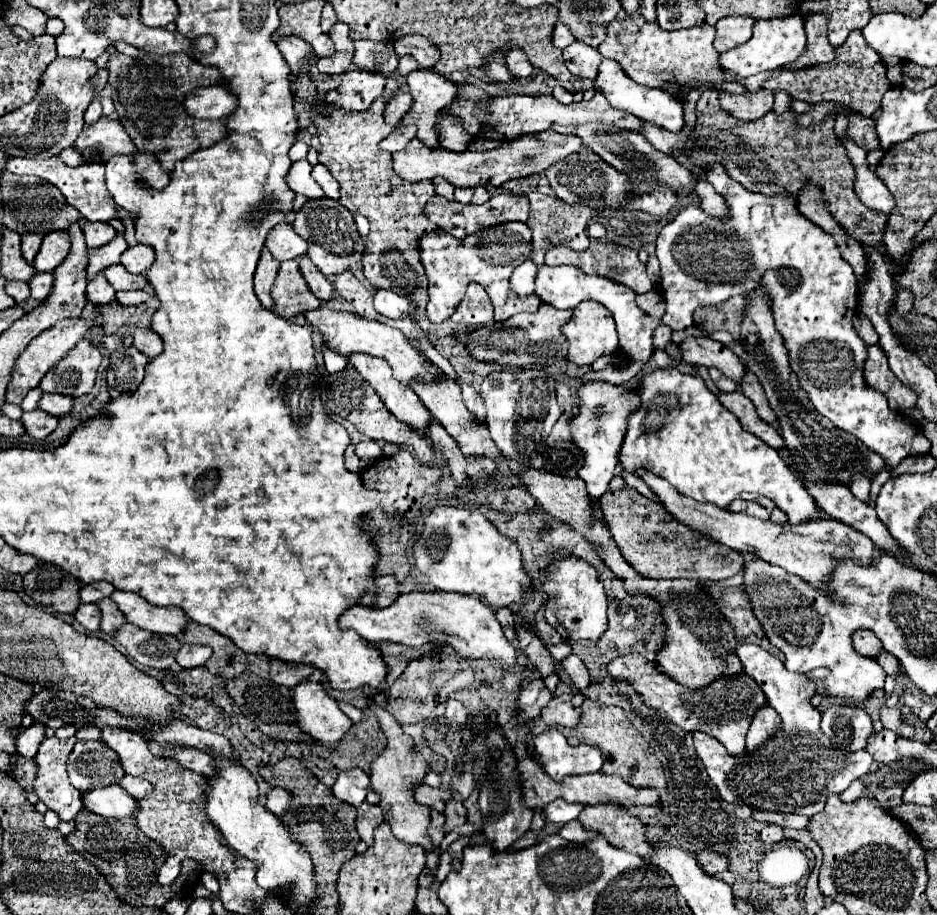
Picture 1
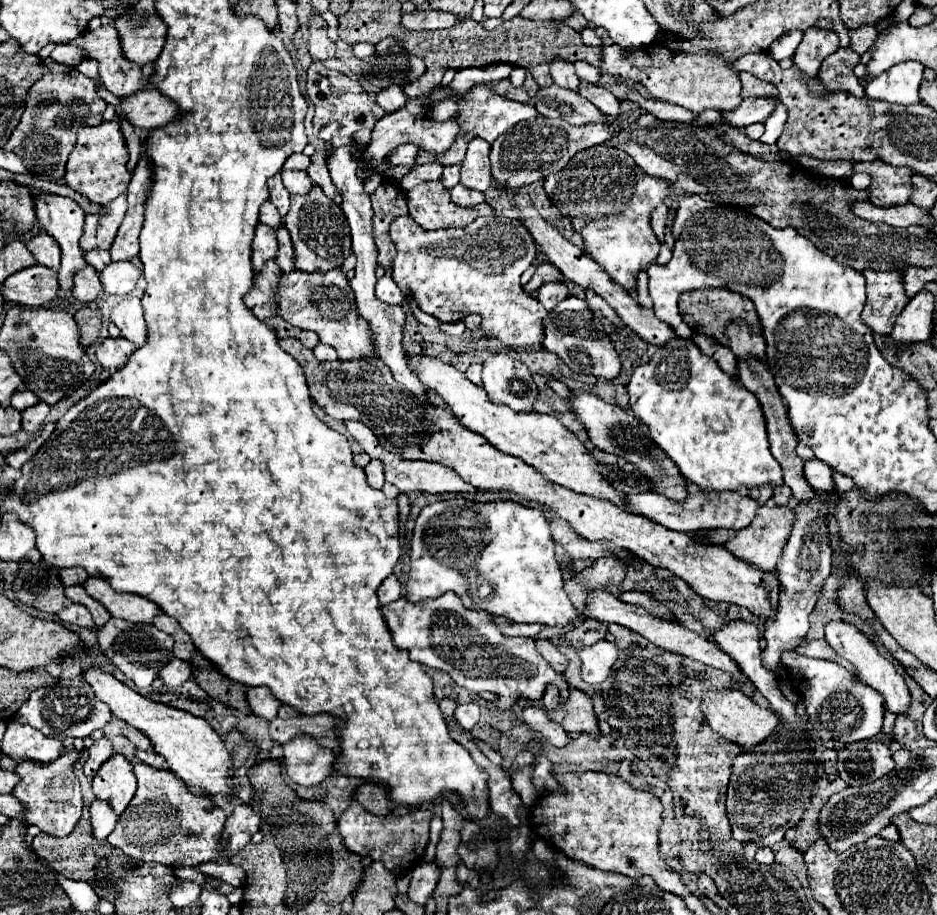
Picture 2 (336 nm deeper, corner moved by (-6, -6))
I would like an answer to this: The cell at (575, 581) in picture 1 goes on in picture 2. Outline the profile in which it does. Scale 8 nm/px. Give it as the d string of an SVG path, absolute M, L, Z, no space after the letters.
M601 640L593 646L579 650L579 658L581 658L581 680L591 686L601 684L609 676L617 660L617 646L607 640Z

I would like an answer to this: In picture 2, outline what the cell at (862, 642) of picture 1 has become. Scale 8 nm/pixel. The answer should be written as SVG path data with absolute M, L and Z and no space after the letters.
M811 640L811 642L803 642L801 646L795 648L795 652L805 654L809 658L823 658L823 660L837 660L835 650L831 650L827 640Z

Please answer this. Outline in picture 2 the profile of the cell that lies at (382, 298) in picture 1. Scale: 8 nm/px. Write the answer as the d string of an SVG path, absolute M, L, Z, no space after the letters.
M391 276L377 280L375 296L385 304L403 304L403 292L399 290L399 286L395 286L395 280Z

